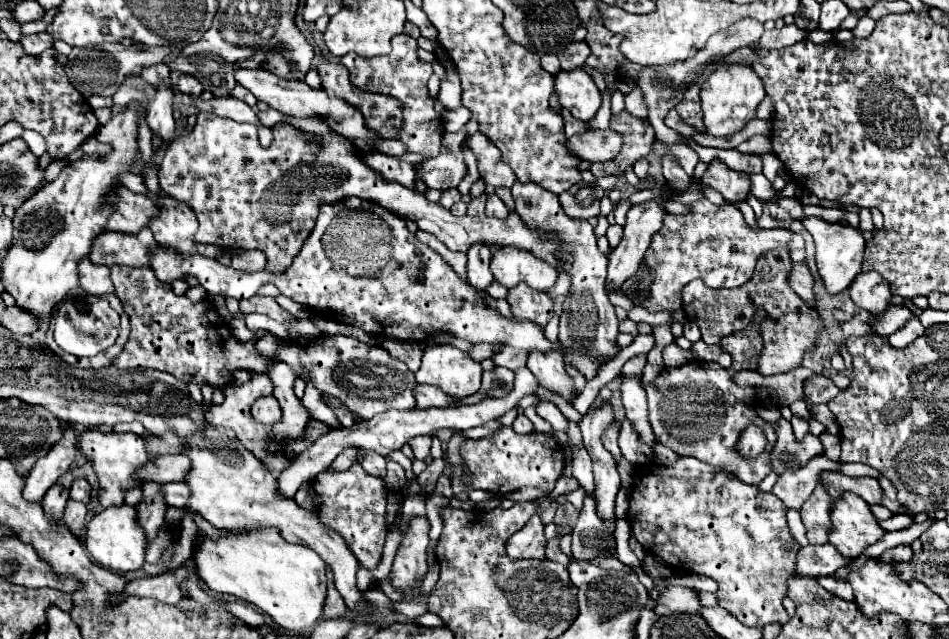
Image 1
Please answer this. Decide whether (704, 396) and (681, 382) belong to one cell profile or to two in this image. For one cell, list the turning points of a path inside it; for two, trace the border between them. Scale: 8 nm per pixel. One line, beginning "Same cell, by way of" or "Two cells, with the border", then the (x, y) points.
Same cell, by way of (692, 391)

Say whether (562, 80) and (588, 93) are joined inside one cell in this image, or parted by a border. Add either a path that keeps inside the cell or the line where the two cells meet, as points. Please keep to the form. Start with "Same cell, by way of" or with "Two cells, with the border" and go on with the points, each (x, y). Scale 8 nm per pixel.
Same cell, by way of (575, 89)

